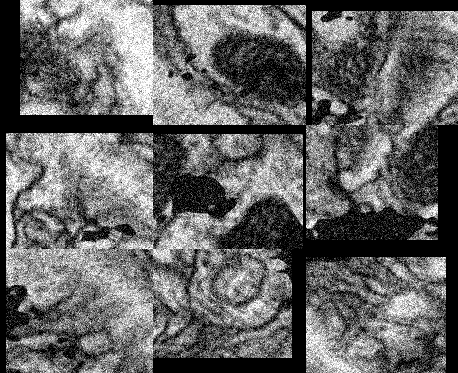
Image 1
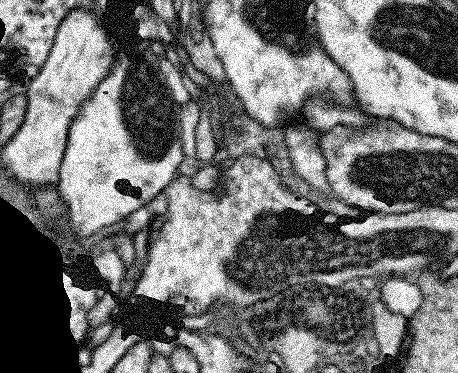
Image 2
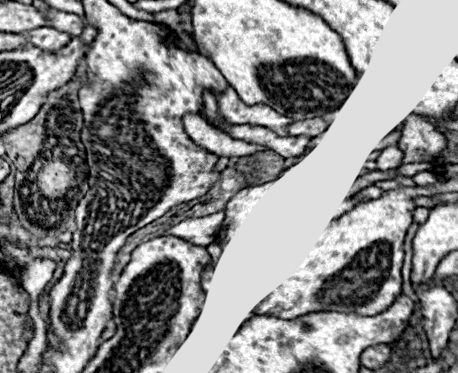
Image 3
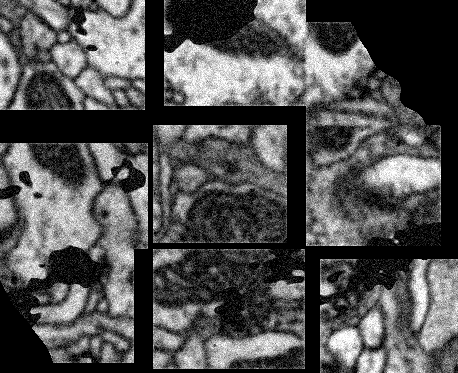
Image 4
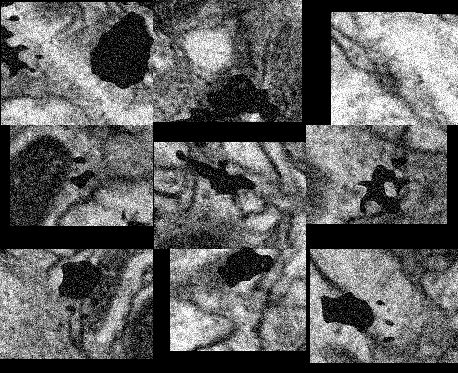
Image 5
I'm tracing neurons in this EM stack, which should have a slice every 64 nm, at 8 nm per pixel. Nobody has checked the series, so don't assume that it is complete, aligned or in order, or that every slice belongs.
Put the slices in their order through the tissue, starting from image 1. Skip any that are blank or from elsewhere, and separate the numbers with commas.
1, 5, 2, 3, 4

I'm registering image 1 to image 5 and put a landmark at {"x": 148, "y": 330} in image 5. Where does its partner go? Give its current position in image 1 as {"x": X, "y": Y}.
{"x": 419, "y": 169}

